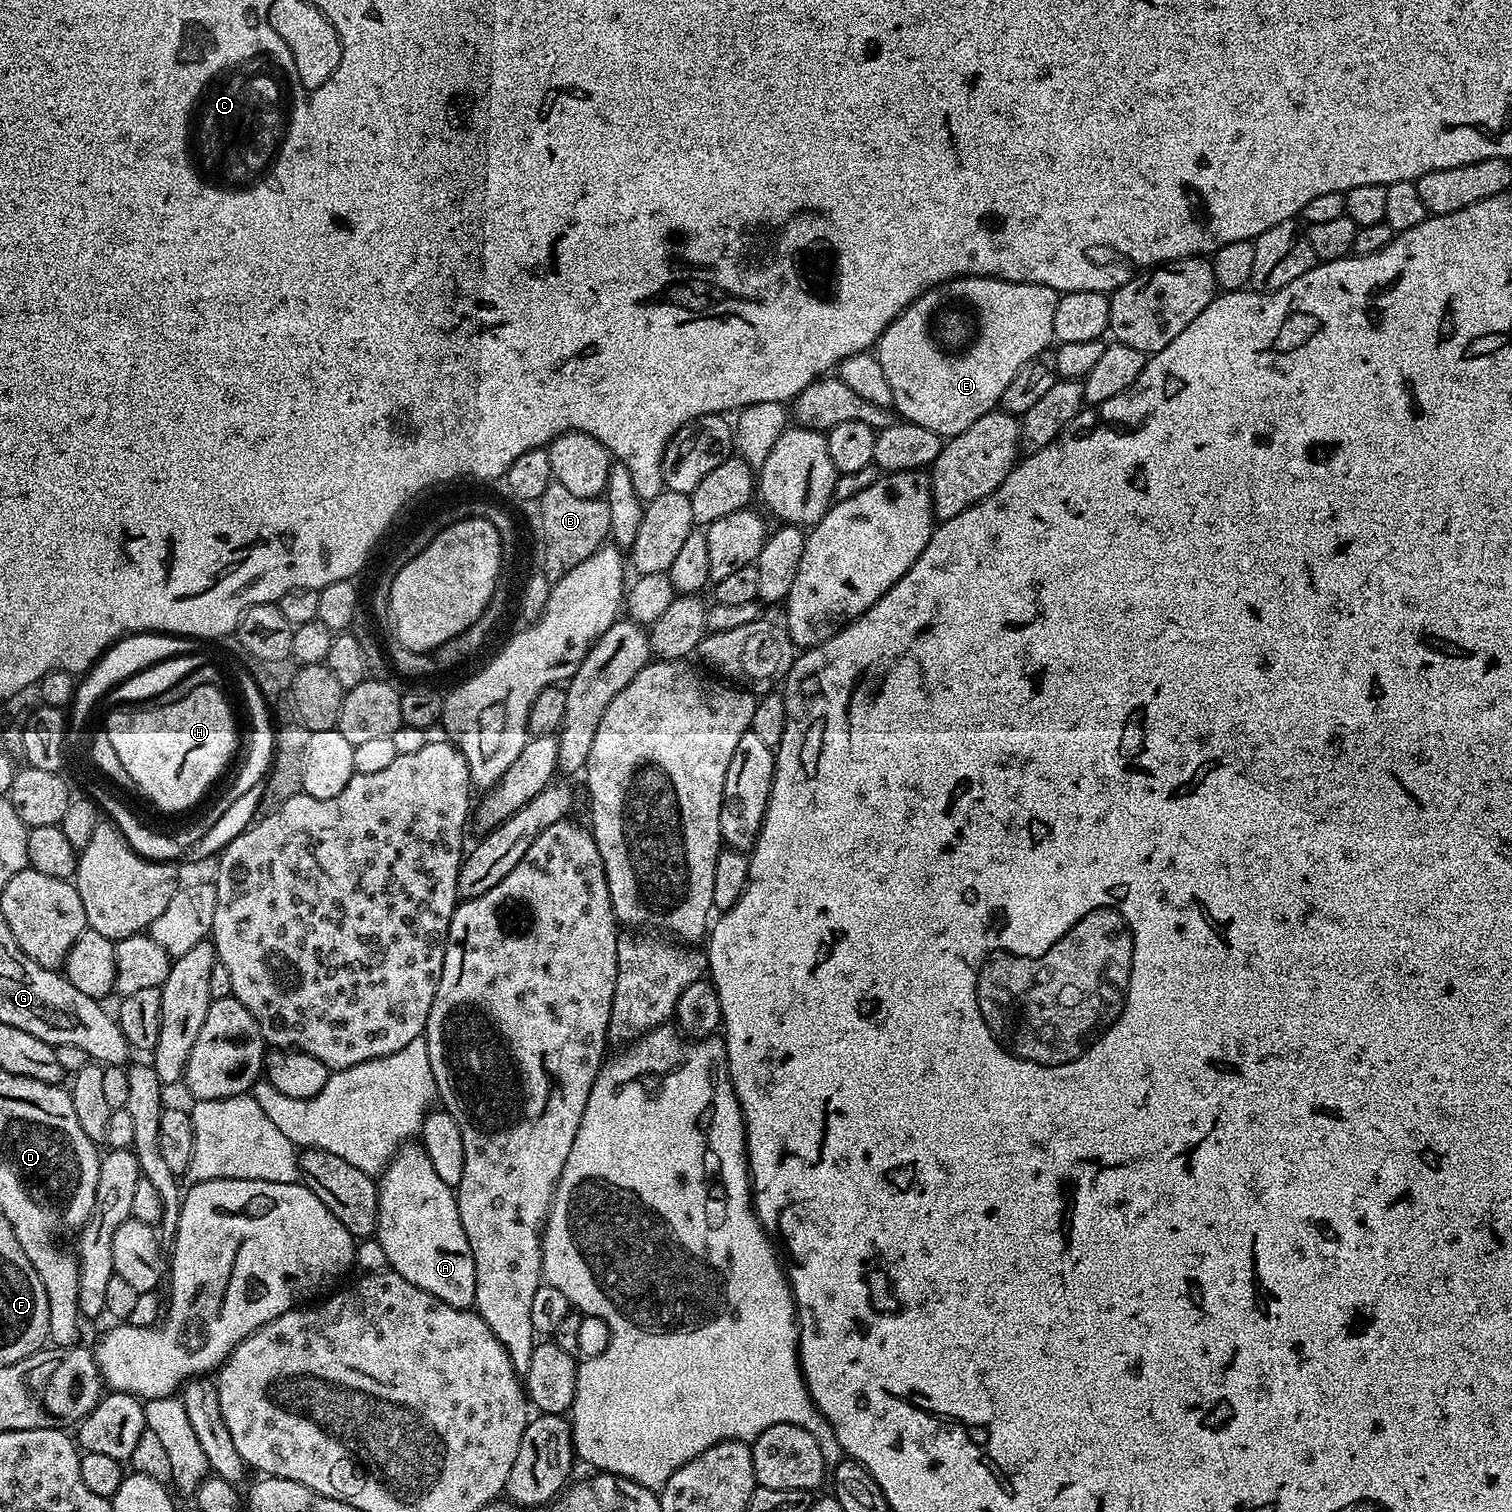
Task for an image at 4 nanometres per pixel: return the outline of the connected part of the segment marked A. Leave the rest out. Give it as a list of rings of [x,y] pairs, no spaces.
[[[405,1143],[388,1161],[378,1180],[376,1197],[378,1218],[374,1240],[380,1243],[380,1248],[388,1259],[387,1267],[406,1278],[406,1282],[410,1282],[414,1287],[434,1294],[436,1300],[455,1308],[471,1309],[476,1302],[474,1254],[470,1250],[470,1242],[466,1242],[462,1218],[458,1218],[456,1193],[450,1186],[446,1186],[446,1182],[442,1182],[442,1178],[438,1178],[434,1165],[419,1143]]]

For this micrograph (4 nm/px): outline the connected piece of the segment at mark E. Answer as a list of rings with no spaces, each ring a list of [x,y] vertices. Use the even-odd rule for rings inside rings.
[[[962,276],[958,280],[950,280],[947,284],[940,284],[937,288],[931,288],[908,305],[906,311],[898,314],[890,322],[890,326],[885,330],[875,345],[874,354],[882,366],[882,371],[886,374],[886,382],[890,382],[894,408],[897,413],[901,412],[903,419],[910,424],[926,426],[926,430],[934,430],[941,438],[951,438],[962,434],[978,418],[982,418],[987,412],[993,411],[999,405],[1002,394],[1006,394],[1006,386],[1010,386],[1010,381],[1026,362],[1030,362],[1035,356],[1049,347],[1048,343],[1054,340],[1054,310],[1058,306],[1061,293],[1055,292],[1050,286],[1045,284],[1019,284],[1009,280],[995,280],[993,276]]]

